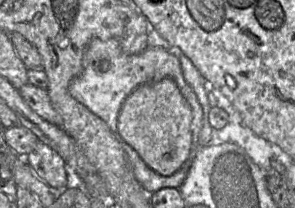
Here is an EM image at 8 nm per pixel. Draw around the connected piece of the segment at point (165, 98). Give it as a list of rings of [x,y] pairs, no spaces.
[[[163,79],[137,87],[124,101],[118,115],[117,133],[140,156],[143,162],[162,176],[171,176],[189,158],[192,145],[192,111],[175,82]]]

